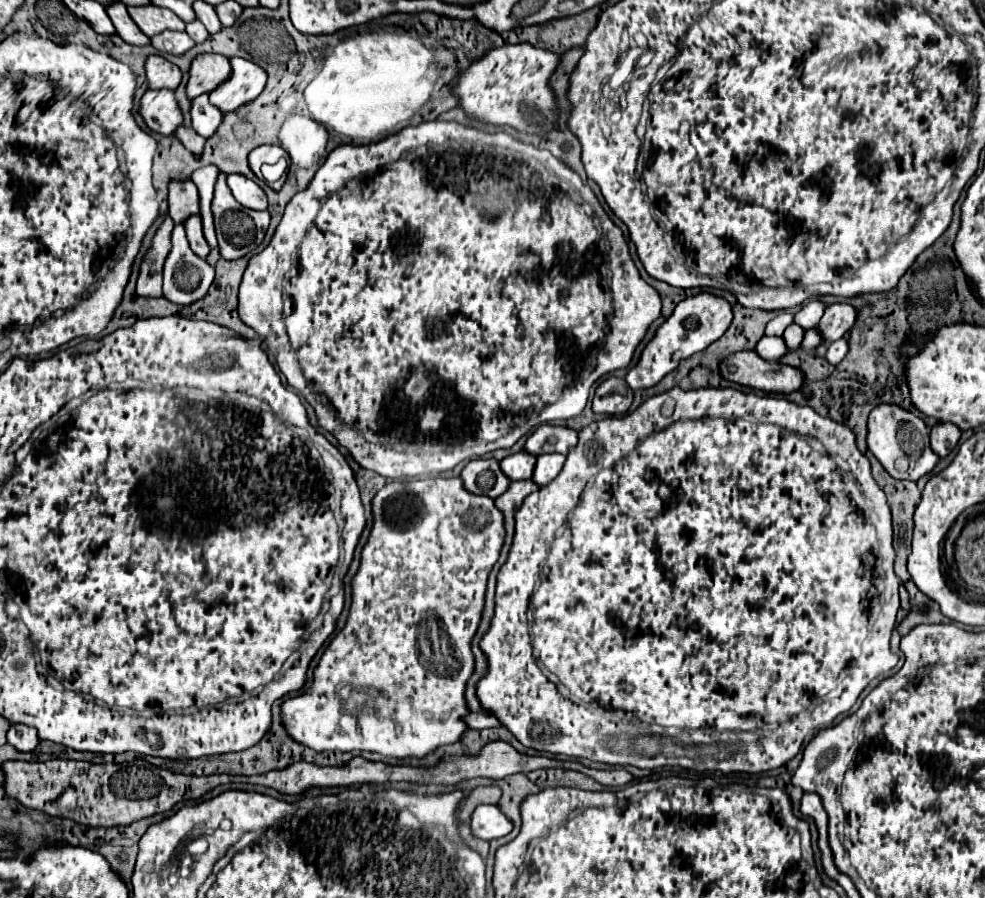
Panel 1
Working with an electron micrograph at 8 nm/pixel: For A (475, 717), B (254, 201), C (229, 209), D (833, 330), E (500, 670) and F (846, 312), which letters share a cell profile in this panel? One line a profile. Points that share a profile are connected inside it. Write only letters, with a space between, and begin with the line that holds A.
A
B
C
D F
E

